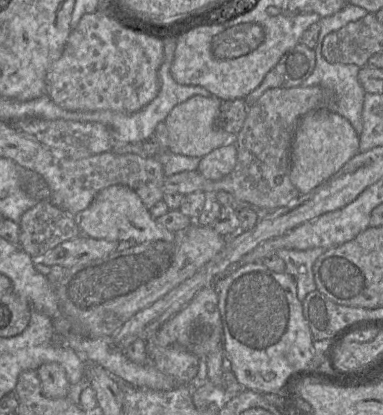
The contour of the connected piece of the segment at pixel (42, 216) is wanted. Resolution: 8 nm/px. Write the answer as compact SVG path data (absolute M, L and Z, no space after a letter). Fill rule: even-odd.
M44 200L22 215L19 247L38 260L62 242L72 240L79 234L77 217L71 216L50 200Z

